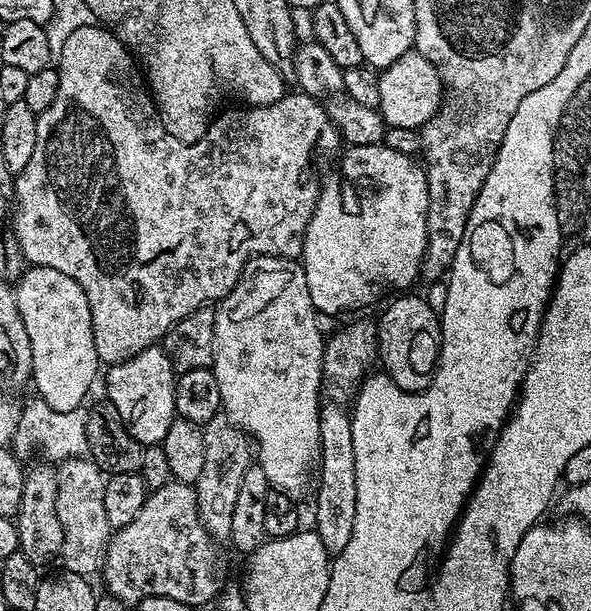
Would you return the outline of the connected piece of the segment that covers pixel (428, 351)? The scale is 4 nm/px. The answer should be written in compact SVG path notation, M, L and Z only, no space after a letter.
M402 292L391 297L390 303L386 306L386 311L382 314L382 319L377 319L378 327L378 352L381 369L389 374L390 379L402 390L417 392L427 390L430 383L434 381L434 371L438 368L438 353L442 351L442 323L437 309L434 310L422 298L410 294L414 292Z

